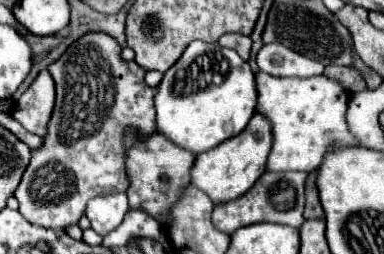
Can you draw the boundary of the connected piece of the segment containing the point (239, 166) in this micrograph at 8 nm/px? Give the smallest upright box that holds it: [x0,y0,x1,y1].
[190,112,274,204]

